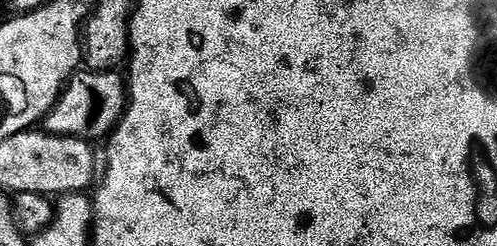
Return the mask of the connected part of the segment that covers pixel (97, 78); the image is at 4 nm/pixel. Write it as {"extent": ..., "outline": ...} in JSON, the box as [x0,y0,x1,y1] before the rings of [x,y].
{"extent":[43,69,127,140],"outline":[[[86,69],[69,79],[69,83],[61,91],[59,100],[43,119],[43,129],[47,134],[86,140],[94,140],[93,138],[105,140],[121,123],[126,105],[127,82],[118,71]]]}

